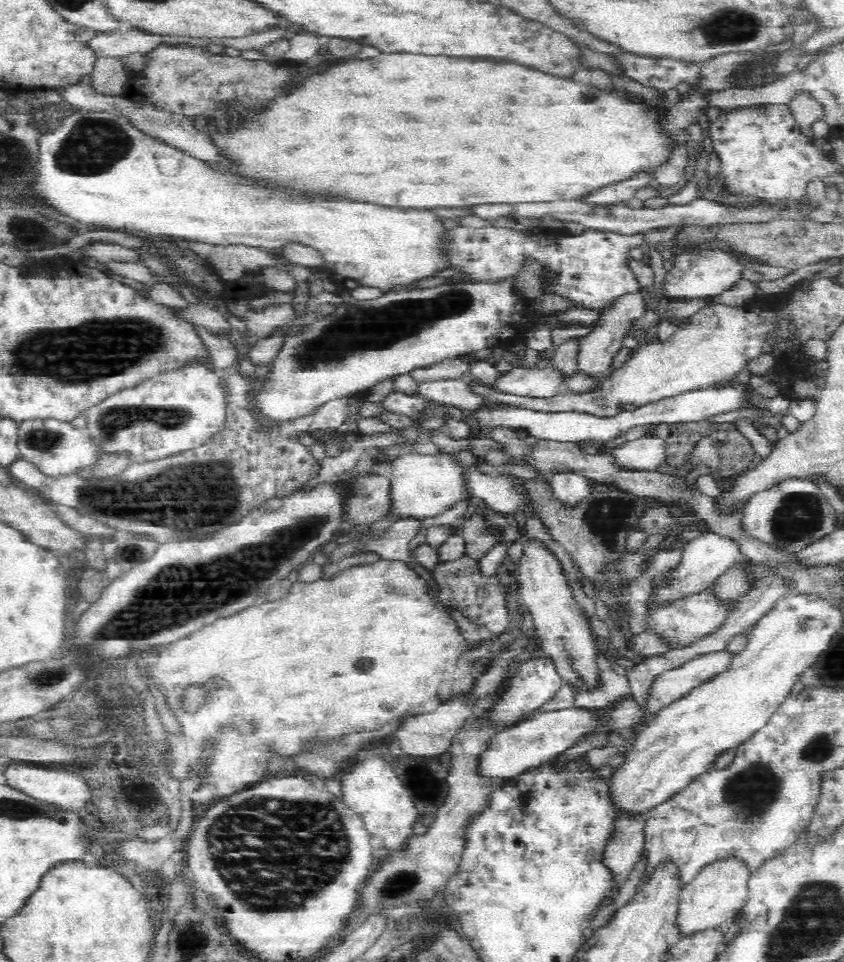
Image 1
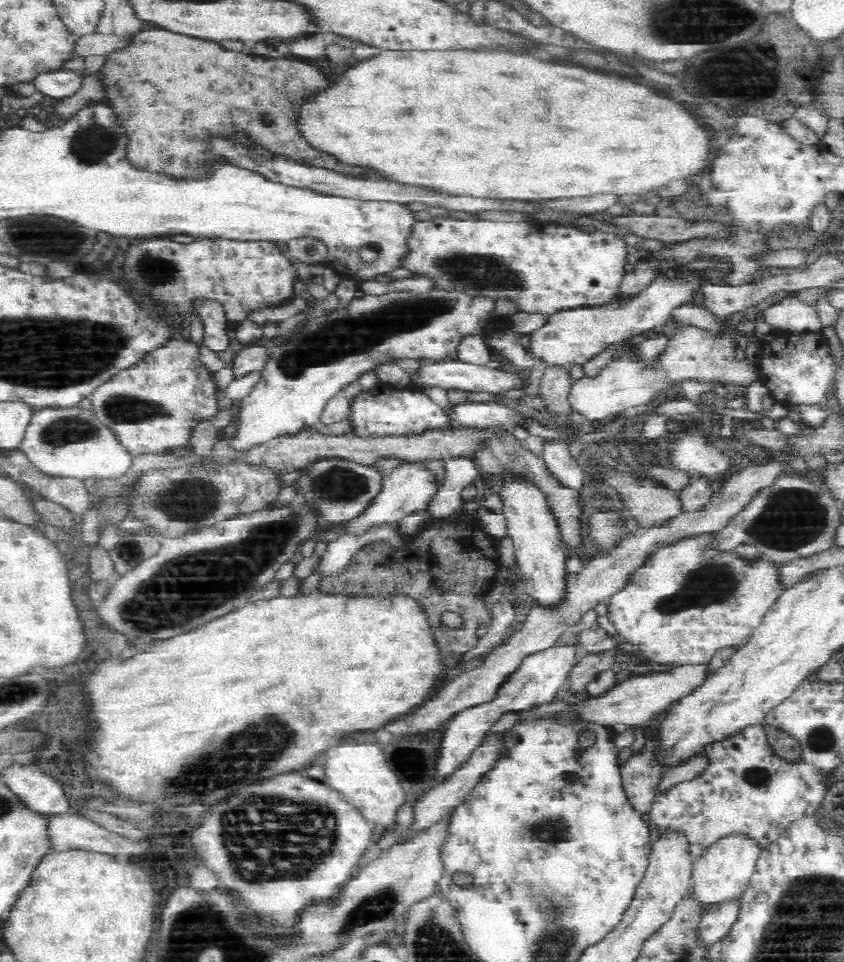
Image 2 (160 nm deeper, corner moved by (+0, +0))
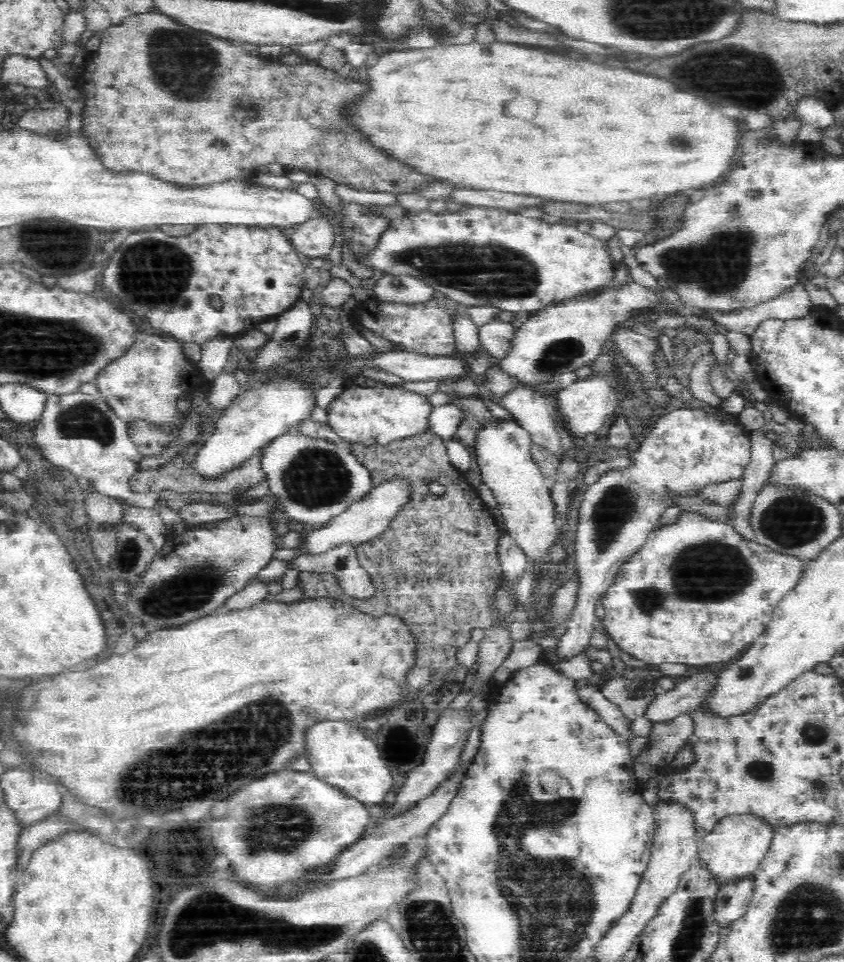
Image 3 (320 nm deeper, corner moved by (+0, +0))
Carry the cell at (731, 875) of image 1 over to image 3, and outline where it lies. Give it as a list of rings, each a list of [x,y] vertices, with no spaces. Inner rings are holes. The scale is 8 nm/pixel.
[[[729,816],[721,822],[709,835],[699,841],[698,862],[704,867],[718,888],[736,884],[742,879],[751,878],[753,872],[762,862],[768,852],[773,832],[766,825],[766,821],[752,817]]]

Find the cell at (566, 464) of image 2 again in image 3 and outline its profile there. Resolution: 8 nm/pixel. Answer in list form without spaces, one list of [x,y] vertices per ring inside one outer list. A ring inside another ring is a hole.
[[[524,384],[511,390],[499,402],[531,434],[531,442],[543,446],[558,464],[567,458],[569,445],[556,428],[550,407],[539,391]]]

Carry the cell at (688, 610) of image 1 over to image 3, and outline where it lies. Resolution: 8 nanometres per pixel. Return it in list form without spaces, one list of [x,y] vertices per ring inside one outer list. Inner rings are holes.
[[[681,513],[675,523],[652,531],[638,552],[630,556],[620,566],[614,583],[607,588],[605,597],[600,600],[600,604],[603,605],[605,610],[602,620],[603,626],[607,630],[607,636],[618,645],[621,651],[648,665],[659,666],[669,662],[670,664],[684,664],[688,668],[692,668],[693,666],[716,664],[723,661],[728,663],[739,654],[742,654],[747,647],[750,647],[760,632],[764,630],[765,626],[770,622],[770,616],[772,616],[772,612],[774,612],[780,600],[798,584],[798,579],[803,572],[804,563],[802,560],[792,556],[781,555],[762,545],[758,545],[753,540],[742,541],[742,538],[736,533],[730,522],[707,519],[694,513]]]

